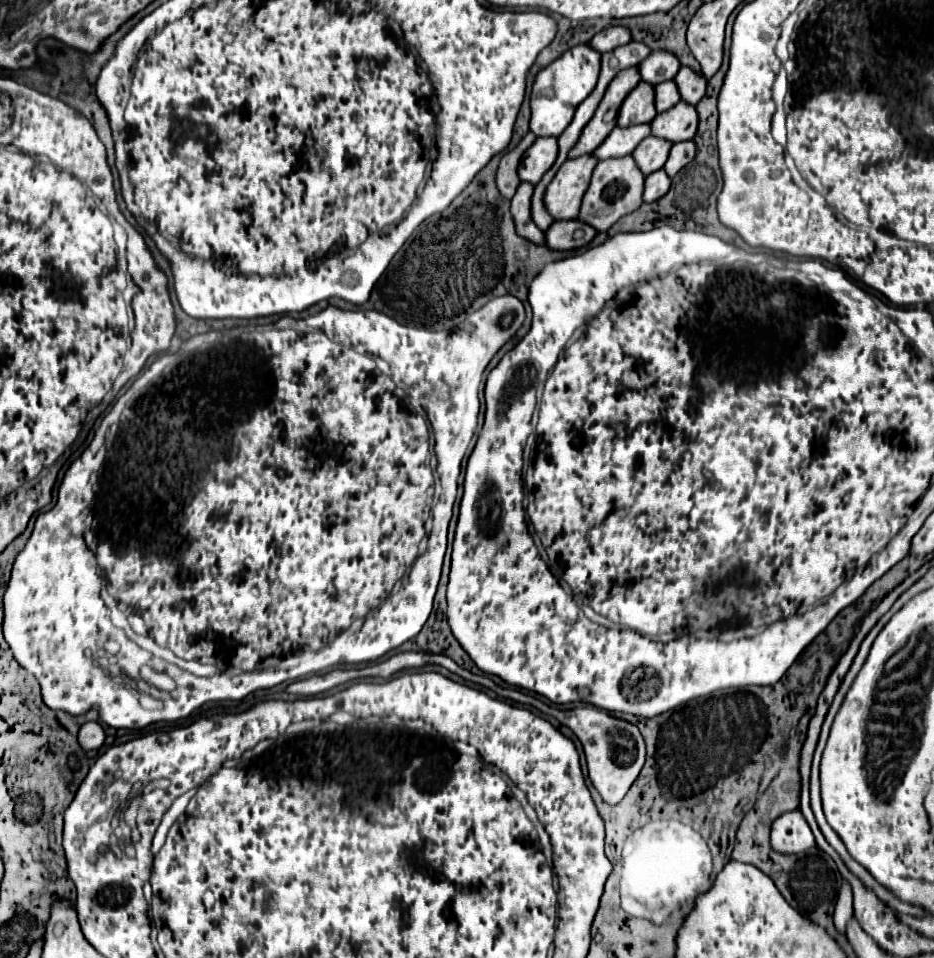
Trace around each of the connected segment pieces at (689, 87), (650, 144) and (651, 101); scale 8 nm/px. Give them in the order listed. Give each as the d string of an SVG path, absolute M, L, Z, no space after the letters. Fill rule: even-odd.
M683 66L679 70L679 74L675 76L675 82L679 86L679 92L683 96L685 102L689 104L697 104L703 96L705 96L705 90L707 90L707 78L703 74L697 74L695 70Z
M649 136L645 138L633 152L633 158L639 166L639 170L647 176L655 170L661 170L667 162L667 156L669 156L669 150L671 150L671 142L669 140L663 140L663 138L657 138L657 136Z
M639 82L637 88L631 90L631 94L621 104L617 126L645 124L651 122L655 116L655 88L649 82Z

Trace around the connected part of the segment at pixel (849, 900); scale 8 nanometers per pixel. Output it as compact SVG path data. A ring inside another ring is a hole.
M845 880L839 892L839 900L837 900L837 908L835 908L835 924L839 932L845 932L849 916L853 914L853 894L851 894L851 886Z

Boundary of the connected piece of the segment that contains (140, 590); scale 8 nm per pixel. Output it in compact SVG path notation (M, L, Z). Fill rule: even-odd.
M505 294L505 296L499 296L499 298L493 298L493 300L491 300L491 302L487 302L487 304L485 304L485 306L483 306L483 308L481 308L481 310L477 310L477 312L473 312L473 314L471 314L471 316L467 316L467 320L465 320L465 324L461 324L461 326L457 326L457 328L455 328L455 330L441 330L441 332L429 332L429 330L425 330L425 328L411 328L411 326L407 326L407 325L403 325L403 324L399 324L399 322L395 322L395 320L393 320L393 318L389 318L389 316L385 316L385 314L383 314L383 312L377 312L377 310L355 310L355 312L349 312L349 310L341 310L341 308L335 308L335 306L329 306L329 308L325 308L325 310L323 310L323 312L321 312L321 314L317 314L317 316L311 316L311 318L307 318L307 320L304 320L304 319L296 319L296 318L293 318L293 317L291 317L291 316L288 316L288 315L286 315L286 316L284 316L284 315L283 315L283 316L282 316L282 317L281 317L281 318L280 318L280 319L279 319L279 320L278 320L278 321L277 321L277 322L275 322L275 323L272 323L272 324L268 324L268 325L257 325L257 326L258 326L258 332L251 332L251 336L249 336L249 332L225 332L225 330L223 330L223 332L207 332L207 334L199 334L199 336L193 336L193 338L189 338L189 340L185 340L185 342L183 342L183 346L181 346L181 350L179 350L179 352L177 352L177 354L163 354L163 356L159 356L159 358L157 358L157 360L155 360L155 362L153 362L153 364L151 364L151 366L149 366L149 368L147 368L147 370L145 370L145 372L143 372L143 374L141 374L141 376L139 376L139 378L137 378L137 380L135 380L135 382L133 382L133 384L131 384L131 388L129 388L129 390L127 390L127 392L125 392L125 394L123 394L123 398L125 398L125 408L123 408L123 412L121 412L121 418L119 418L119 424L117 424L117 434L115 434L115 438L113 438L113 442L111 442L111 444L107 444L107 449L106 449L106 443L107 443L107 433L108 433L108 429L109 429L109 427L107 427L107 426L106 426L106 425L108 425L108 424L107 424L107 423L108 423L108 422L107 422L107 420L104 420L104 421L103 421L103 425L102 425L102 427L101 427L101 425L100 425L100 426L99 426L99 427L97 427L97 428L96 428L96 429L95 429L95 435L94 435L94 438L93 438L93 440L92 440L92 441L91 441L91 443L90 443L90 445L89 445L89 446L88 446L88 447L87 447L87 449L86 449L86 450L85 450L85 451L84 451L84 452L83 452L83 453L82 453L82 455L81 455L81 456L80 456L80 457L79 457L79 458L78 458L78 459L76 459L76 460L75 460L75 461L74 461L74 462L73 462L73 463L72 463L72 464L71 464L71 465L70 465L70 467L69 467L69 469L68 469L68 470L67 470L67 472L66 472L66 474L65 474L65 476L64 476L64 479L63 479L63 481L62 481L62 483L61 483L61 485L60 485L60 487L59 487L59 491L58 491L58 498L57 498L57 503L56 503L56 504L55 504L55 506L53 506L53 508L51 508L51 510L47 510L47 512L43 512L43 514L39 514L39 518L37 518L37 522L35 522L35 528L33 528L33 534L31 534L31 538L29 538L29 542L27 542L27 546L25 546L25 548L23 548L23 550L21 550L21 552L19 552L19 556L17 556L17 560L15 560L15 564L13 564L13 572L11 572L11 580L9 580L9 584L7 584L7 592L5 592L5 622L3 622L3 634L5 634L5 640L7 640L7 644L9 644L9 646L11 646L11 650L13 650L13 654L15 654L15 660L17 660L17 662L19 662L19 664L21 664L21 666L23 666L23 668L25 668L25 670L27 670L27 672L31 672L31 674L33 674L33 676L35 676L35 678L37 678L37 680L39 680L39 684L41 684L41 692L43 692L43 702L45 702L45 704L47 704L47 706L49 706L49 708L53 708L53 710L65 710L65 712L69 712L69 714L73 714L73 716L77 716L77 714L87 714L87 712L89 712L89 710L91 710L91 708L95 708L95 710L97 710L97 712L99 712L99 718L101 718L101 720L103 720L103 722L105 722L105 724L109 724L109 726L111 726L111 727L113 727L113 728L145 728L145 726L147 726L147 724L153 724L153 722L159 722L159 720L179 720L179 718L185 718L185 716L189 716L189 714L191 714L191 712L193 712L193 710L197 710L197 708L199 708L199 706L203 706L203 704L205 704L205 702L221 702L221 700L243 700L243 698L245 698L245 696L247 696L247 694L249 694L249 692L255 692L255 690L259 690L259 688L273 688L273 686L277 686L277 684L281 684L281 682L285 682L285 680L295 680L295 679L296 679L296 680L305 680L305 678L311 678L311 677L310 677L310 676L309 676L309 675L308 675L308 674L315 674L315 672L323 672L323 670L327 670L327 668L332 668L332 669L331 669L331 670L338 670L338 668L337 668L337 669L336 669L336 666L337 666L337 664L361 664L361 662L373 662L373 660L377 660L377 658L381 658L381 656L383 656L383 654L387 654L387 652L389 652L389 650L395 650L395 648L399 648L399 646L401 646L401 644L403 644L403 642L407 642L407 640L411 640L411 638L415 638L415 636L417 636L417 634L419 634L419 632L421 632L421 628L423 628L423 624L425 624L425 622L427 622L427 618L429 618L429 614L431 614L431 608L433 608L433 596L435 596L435 590L437 590L437 582L439 582L439 574L441 574L441 564L443 564L443 556L445 556L445 546L447 546L447 534L448 534L448 526L449 526L449 522L450 522L450 520L451 520L451 517L452 517L452 509L453 509L453 505L454 505L454 502L455 502L455 494L457 494L457 478L459 478L459 468L461 468L461 460L463 460L463 456L465 456L465 452L467 452L467 446L469 446L469 442L471 442L471 438L473 438L473 432L475 432L475 428L477 428L477 414L479 414L479 398L477 398L477 394L479 394L479 384L481 384L481 376L483 376L483 370L485 370L485 368L487 368L487 364L489 364L489 362L491 362L491 358L493 358L493 356L495 356L495 352L497 352L497 350L499 350L499 348L501 348L501 346L503 346L503 344L505 344L505 342L507 342L507 340L509 340L509 338L511 338L511 336L513 336L513 334L515 334L515 332L517 332L517 330L519 330L519 328L521 328L521 324L523 324L523 320L525 320L525 308L523 308L523 302L521 302L521 300L519 300L519 298L515 298L515 296L511 296L511 294ZM299 320L303 320L303 322L305 322L305 324L303 324L303 326L307 326L307 328L305 328L305 330L299 330ZM93 518L95 518L95 524L97 524L97 528L95 528L95 530L97 530L97 536L99 536L99 538L103 538L103 540L85 540L85 538L83 538L83 534L85 534L85 519L86 519L86 524L87 524L87 525L88 525L88 526L89 526L89 525L90 525L90 524L91 524L91 520L93 520ZM421 540L427 540L427 550L425 550L425 552L423 552L423 554L419 554L419 556L417 556L417 546L419 546L419 542L421 542ZM73 542L77 542L77 558L73 558ZM407 570L409 570L409 578L407 578L407 580L405 580L405 582L403 582L403 584L401 584L401 588L399 588L399 592L397 592L397 594L395 594L395 596L391 596L391 594L389 594L389 592L391 592L391 590L393 590L393 584L395 584L395 582L397 582L397 580L401 580L401 578L403 578L403 574L405 574L405 572L407 572ZM107 642L111 642L111 644L117 644L117 648L119 648L119 650L117 650L117 652L109 652L109 650L105 650L105 644L107 644Z

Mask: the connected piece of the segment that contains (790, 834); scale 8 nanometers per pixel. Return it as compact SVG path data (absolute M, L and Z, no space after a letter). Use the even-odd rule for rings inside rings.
M793 810L775 820L771 832L771 844L773 848L777 848L777 852L797 854L803 852L805 848L811 848L815 844L815 838L803 814L799 810Z

